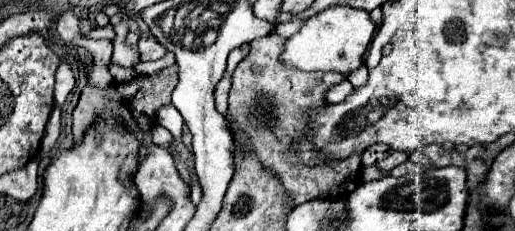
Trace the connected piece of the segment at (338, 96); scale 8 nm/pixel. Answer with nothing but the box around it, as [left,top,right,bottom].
[325,78,353,104]

